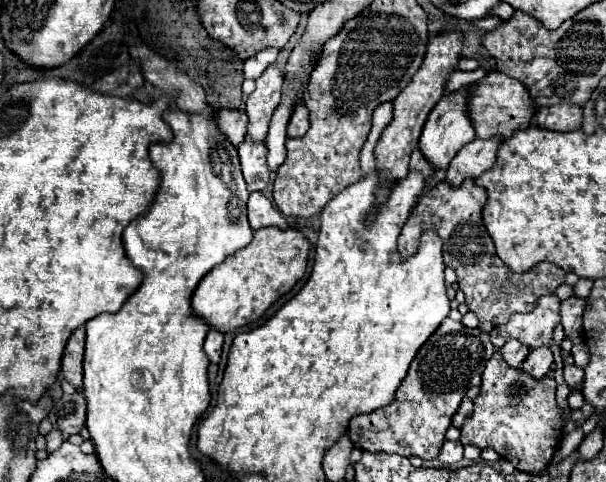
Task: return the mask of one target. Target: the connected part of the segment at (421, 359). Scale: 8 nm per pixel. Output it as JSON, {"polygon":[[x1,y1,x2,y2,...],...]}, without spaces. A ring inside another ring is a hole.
{"polygon":[[462,328,460,332,452,334,436,330,412,360,392,404,350,420,350,440,356,448,368,452,420,456,422,460,436,458,442,448,444,434,452,424,454,412,458,410,468,388,480,384,482,370,490,360,492,350,490,334,482,332,480,328]]}

